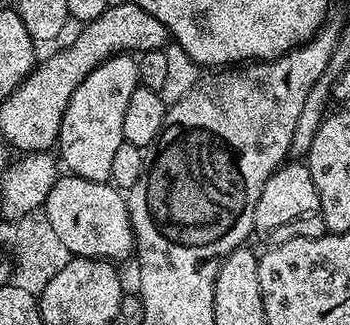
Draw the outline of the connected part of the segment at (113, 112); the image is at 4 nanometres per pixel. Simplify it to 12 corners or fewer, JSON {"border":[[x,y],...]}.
{"border":[[132,55],[104,61],[74,91],[58,149],[78,175],[108,181],[140,85]]}

